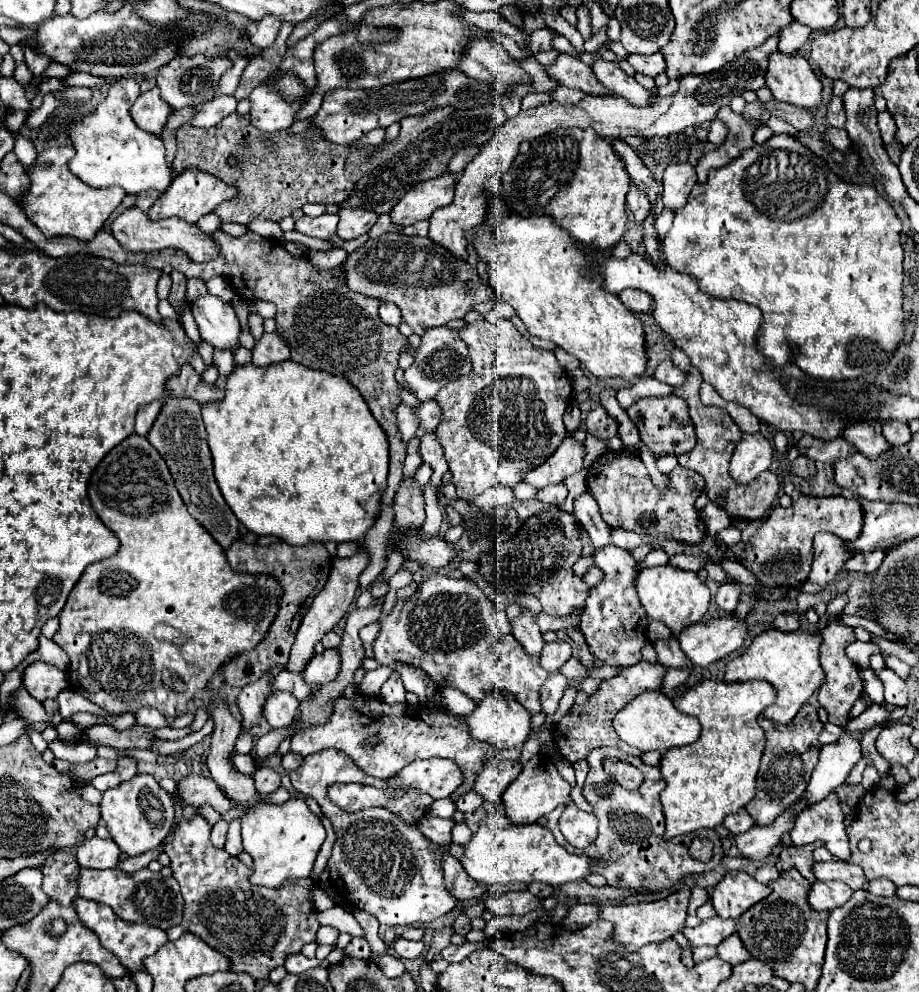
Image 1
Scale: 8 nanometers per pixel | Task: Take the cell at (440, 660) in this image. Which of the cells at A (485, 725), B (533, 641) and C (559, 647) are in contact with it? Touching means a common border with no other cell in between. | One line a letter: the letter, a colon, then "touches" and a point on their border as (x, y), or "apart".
A: touches (511, 695)
B: touches (523, 646)
C: touches (541, 665)

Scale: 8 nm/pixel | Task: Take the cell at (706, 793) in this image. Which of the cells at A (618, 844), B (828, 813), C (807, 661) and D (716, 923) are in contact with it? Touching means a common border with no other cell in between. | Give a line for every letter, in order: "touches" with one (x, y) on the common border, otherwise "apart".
A: touches (661, 803)
B: apart
C: touches (757, 679)
D: apart

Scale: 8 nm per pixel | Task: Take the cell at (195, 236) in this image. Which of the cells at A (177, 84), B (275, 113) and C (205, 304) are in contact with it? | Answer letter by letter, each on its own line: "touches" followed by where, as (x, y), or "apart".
A: apart
B: apart
C: apart

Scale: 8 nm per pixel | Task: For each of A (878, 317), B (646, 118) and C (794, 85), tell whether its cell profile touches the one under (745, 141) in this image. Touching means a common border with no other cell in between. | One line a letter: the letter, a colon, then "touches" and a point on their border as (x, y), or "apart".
A: touches (725, 164)
B: touches (719, 109)
C: apart

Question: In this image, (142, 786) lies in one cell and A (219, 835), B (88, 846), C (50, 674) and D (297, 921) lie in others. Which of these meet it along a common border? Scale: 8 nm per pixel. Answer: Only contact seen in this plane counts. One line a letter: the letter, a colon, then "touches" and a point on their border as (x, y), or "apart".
A: apart
B: touches (116, 845)
C: apart
D: touches (170, 835)

